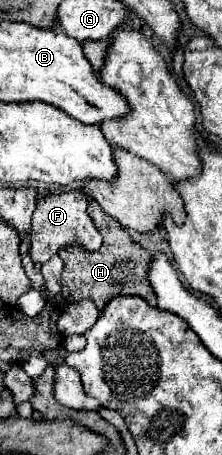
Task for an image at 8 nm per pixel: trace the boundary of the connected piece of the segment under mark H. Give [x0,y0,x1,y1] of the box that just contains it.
[59,214,155,310]

